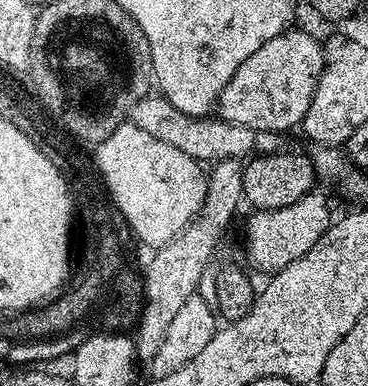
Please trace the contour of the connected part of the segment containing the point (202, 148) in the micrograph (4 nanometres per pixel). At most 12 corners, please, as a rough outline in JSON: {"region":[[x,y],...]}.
{"region":[[147,95],[129,120],[199,163],[277,153],[283,134],[189,117]]}

